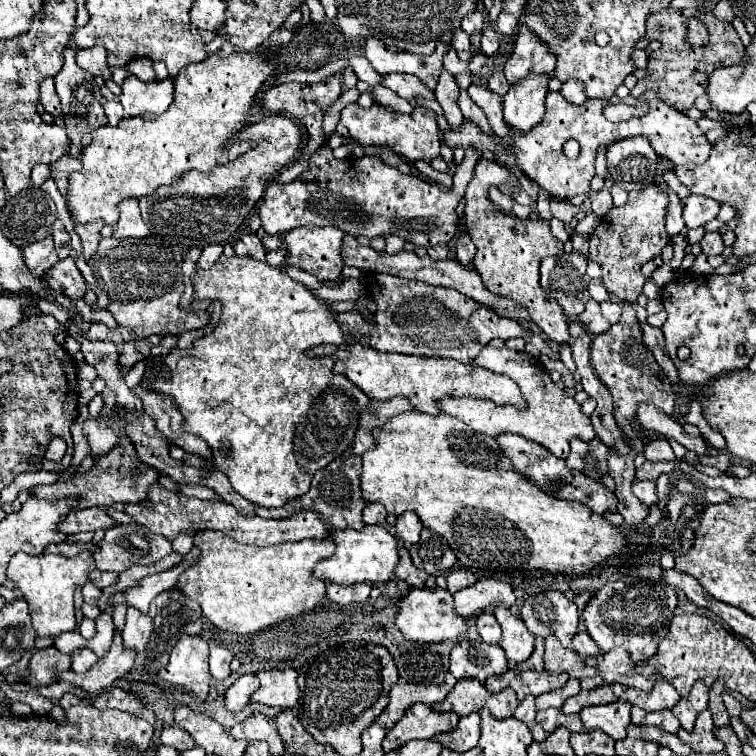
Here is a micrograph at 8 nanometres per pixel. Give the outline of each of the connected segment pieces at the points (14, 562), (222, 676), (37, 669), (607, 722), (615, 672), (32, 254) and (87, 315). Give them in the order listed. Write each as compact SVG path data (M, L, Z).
M82 550L72 558L66 558L62 554L42 554L42 556L30 556L24 552L14 554L14 558L8 564L6 576L16 584L22 598L26 600L36 636L58 636L62 632L70 632L76 628L74 590L88 582L88 574L92 570L94 560L88 550Z
M210 640L210 672L216 680L226 680L232 674L230 662L232 662L232 654L220 644Z
M54 646L42 648L42 650L34 652L34 656L30 660L26 682L30 686L48 686L50 682L54 682L58 678L60 672L64 672L68 668L70 668L70 656L62 654Z
M614 702L604 706L588 706L580 710L580 718L586 730L602 730L614 740L626 738L626 726L630 724L630 704Z
M614 648L606 654L590 656L584 660L584 664L598 668L598 678L602 684L622 684L626 688L638 688L642 692L650 692L654 682L648 682L644 676L640 676L622 648Z
M50 236L40 240L40 242L34 242L34 244L26 246L22 250L22 256L24 256L26 266L32 270L32 274L36 278L42 278L44 270L48 270L50 266L54 266L58 262L58 256L56 256L56 250L54 250L54 242L52 242Z
M72 300L72 304L82 312L83 320L90 320L90 322L102 322L108 327L116 327L118 324L113 315L104 309L97 308L96 305L86 306L84 300Z

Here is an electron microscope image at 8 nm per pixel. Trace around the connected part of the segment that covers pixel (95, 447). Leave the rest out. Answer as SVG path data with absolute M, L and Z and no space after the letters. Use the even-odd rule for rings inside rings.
M84 406L80 408L80 420L84 420L84 432L88 436L88 442L90 442L90 448L92 448L92 456L98 458L102 454L106 454L108 450L112 450L114 446L118 446L118 436L116 432L106 426L106 422L102 418L96 418L96 420L88 420L86 416L88 412L84 410Z

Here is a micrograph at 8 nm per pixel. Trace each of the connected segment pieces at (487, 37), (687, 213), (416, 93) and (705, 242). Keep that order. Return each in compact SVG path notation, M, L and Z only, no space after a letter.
M484 28L484 32L482 32L482 52L486 56L492 56L494 52L498 52L498 48L500 48L498 32L492 30L492 28Z
M690 194L686 200L682 200L682 210L684 210L682 218L686 228L698 228L698 226L706 226L706 222L716 218L720 204L712 198Z
M388 74L388 76L384 76L384 82L382 84L386 88L390 88L392 92L396 92L400 98L408 100L408 102L414 102L416 98L434 100L434 92L428 90L424 86L424 82L420 82L412 74Z
M706 232L704 238L702 238L702 242L700 242L700 246L702 246L702 252L708 254L708 256L716 256L716 254L720 254L722 248L724 248L722 238L720 238L718 232L714 232L714 234L708 234L708 232Z

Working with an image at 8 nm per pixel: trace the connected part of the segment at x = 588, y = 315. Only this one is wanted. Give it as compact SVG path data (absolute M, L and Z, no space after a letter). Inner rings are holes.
M592 298L586 302L586 308L578 316L578 322L582 322L588 328L588 332L594 334L594 336L598 336L598 334L602 334L602 332L606 332L610 328L610 322L600 312L600 304L596 300L592 300Z

